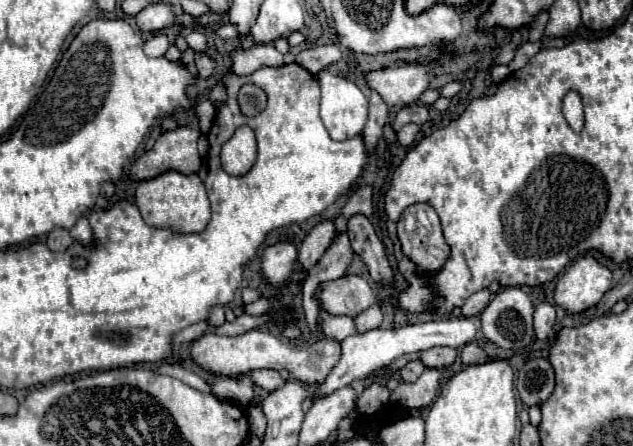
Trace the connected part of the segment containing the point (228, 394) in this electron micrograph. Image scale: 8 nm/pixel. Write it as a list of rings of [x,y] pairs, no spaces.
[[[248,375],[238,377],[238,385],[234,385],[234,381],[226,381],[226,385],[218,385],[218,393],[216,397],[222,401],[228,401],[232,405],[238,407],[246,407],[250,405],[250,399],[254,395],[254,383],[250,381]]]

